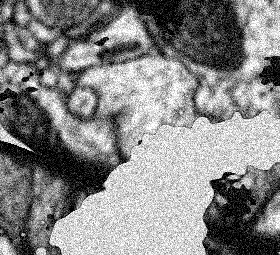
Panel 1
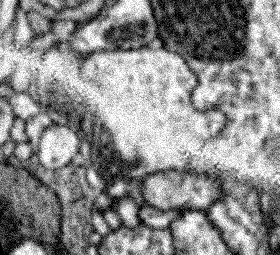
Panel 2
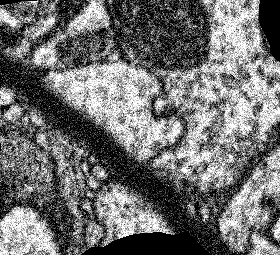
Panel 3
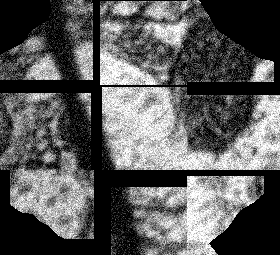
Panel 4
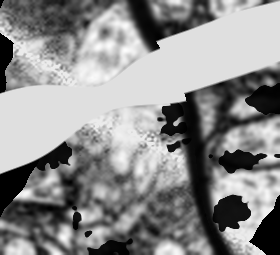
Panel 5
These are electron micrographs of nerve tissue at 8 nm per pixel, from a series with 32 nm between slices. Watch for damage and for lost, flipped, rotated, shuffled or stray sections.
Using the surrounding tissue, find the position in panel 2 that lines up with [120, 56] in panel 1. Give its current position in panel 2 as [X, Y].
[126, 42]

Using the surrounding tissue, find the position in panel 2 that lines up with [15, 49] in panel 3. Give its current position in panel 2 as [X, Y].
[59, 31]

